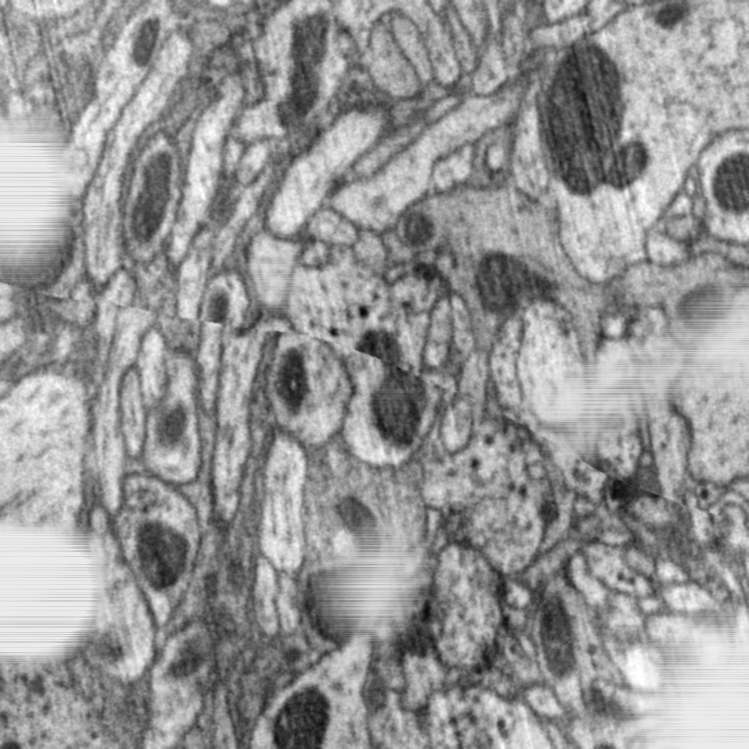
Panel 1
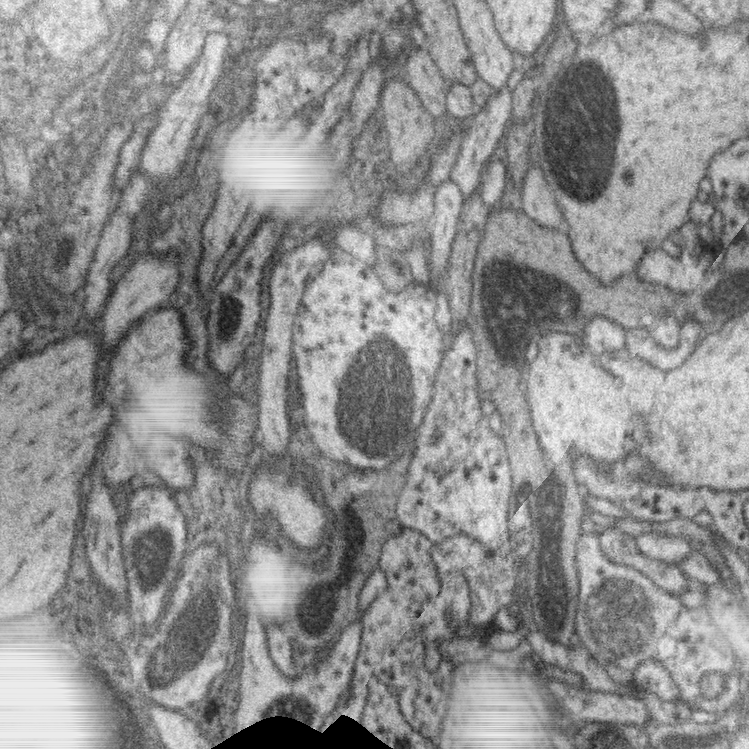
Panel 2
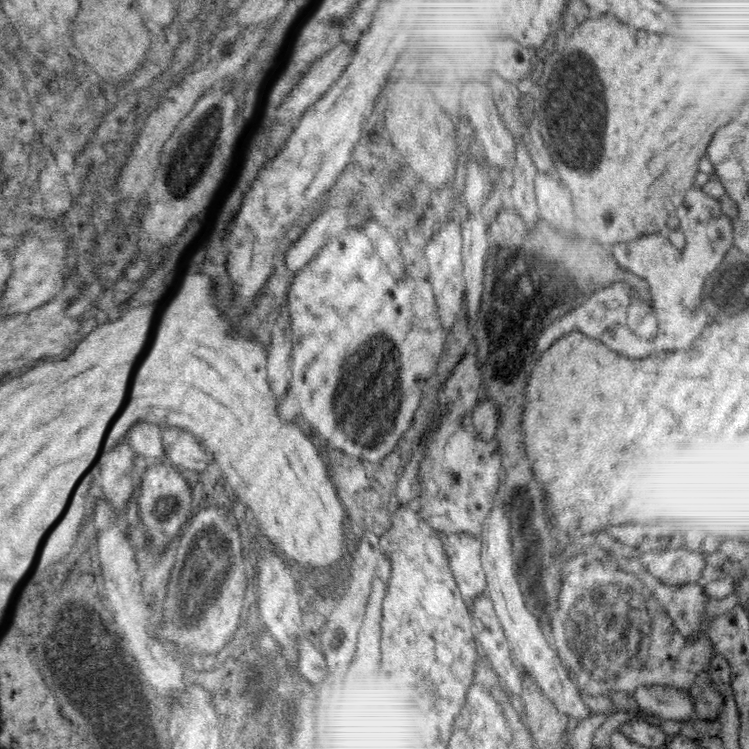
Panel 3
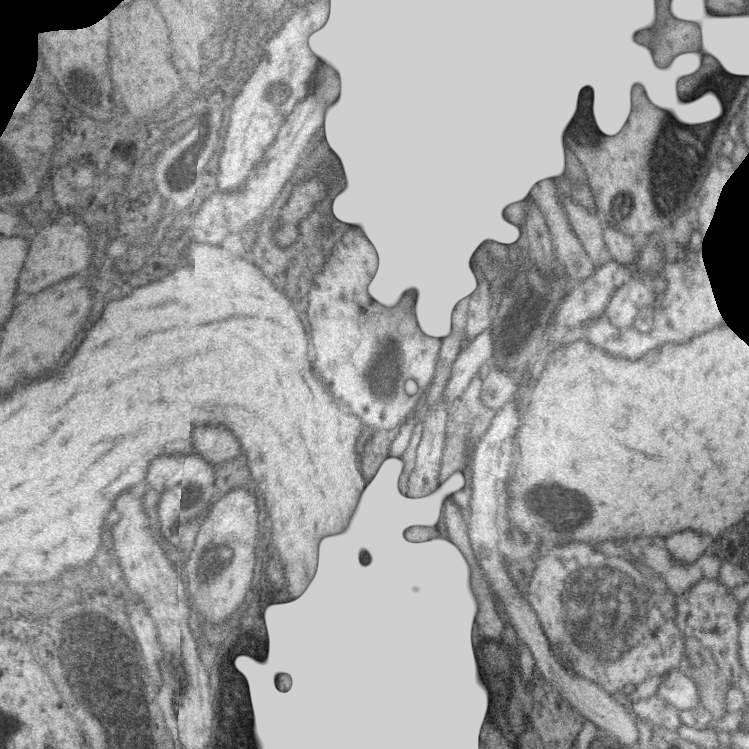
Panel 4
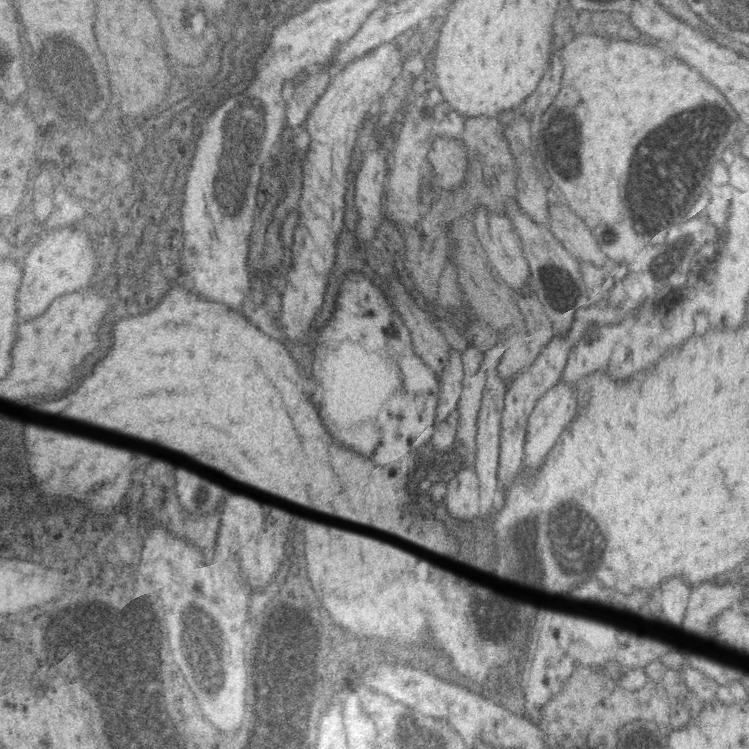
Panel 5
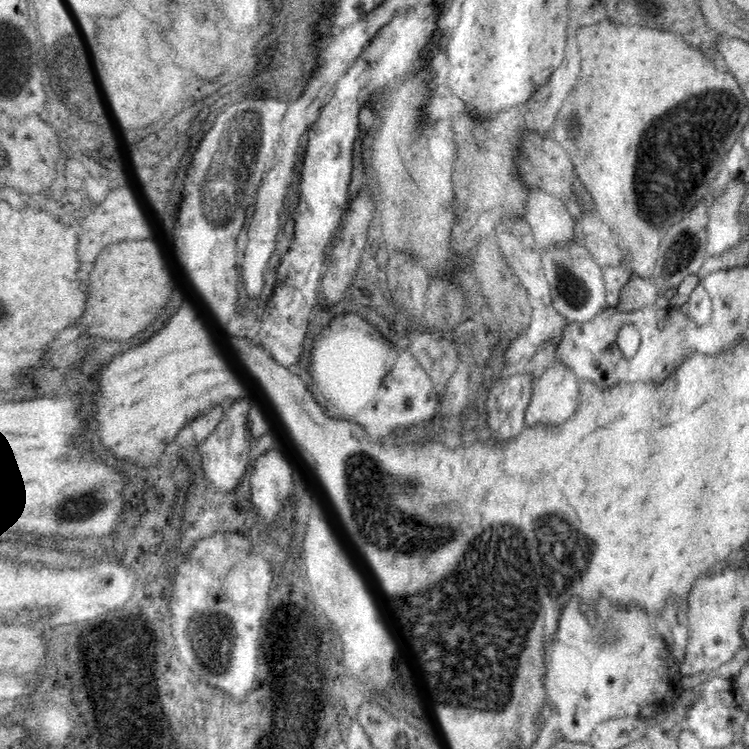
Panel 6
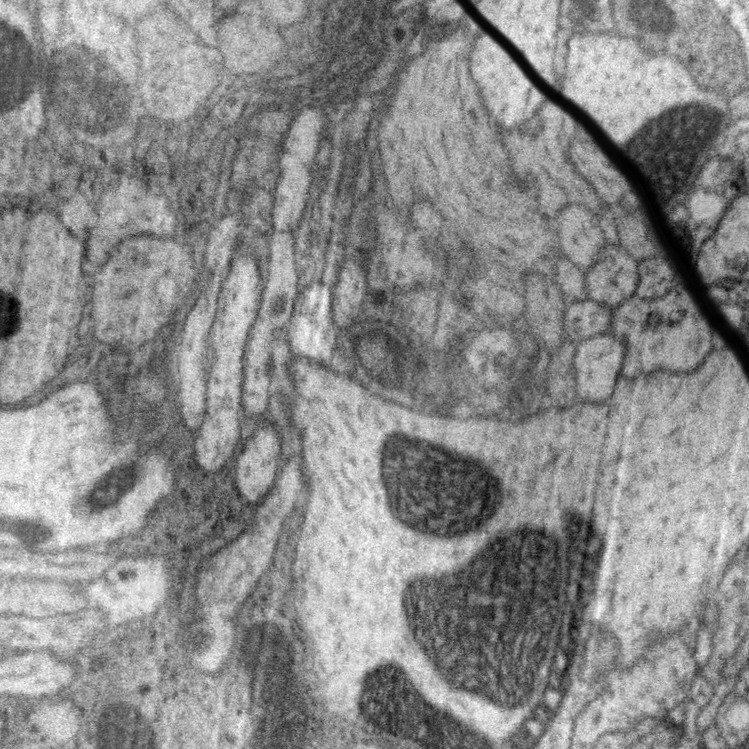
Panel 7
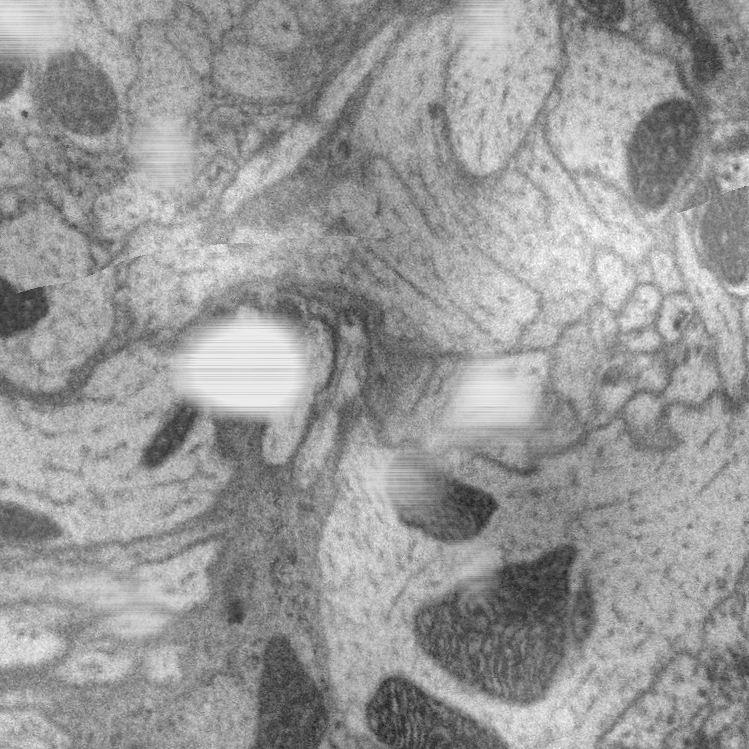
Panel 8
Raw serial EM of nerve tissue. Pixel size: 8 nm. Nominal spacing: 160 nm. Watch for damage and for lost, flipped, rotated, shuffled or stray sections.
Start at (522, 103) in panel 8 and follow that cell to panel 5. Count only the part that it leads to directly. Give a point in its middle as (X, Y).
(494, 48)

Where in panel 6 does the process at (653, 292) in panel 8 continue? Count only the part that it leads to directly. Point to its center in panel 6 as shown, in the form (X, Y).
(578, 291)

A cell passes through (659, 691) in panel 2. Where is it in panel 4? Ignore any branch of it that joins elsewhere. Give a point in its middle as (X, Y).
(676, 688)

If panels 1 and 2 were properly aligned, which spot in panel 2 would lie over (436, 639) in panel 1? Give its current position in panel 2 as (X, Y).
(432, 624)

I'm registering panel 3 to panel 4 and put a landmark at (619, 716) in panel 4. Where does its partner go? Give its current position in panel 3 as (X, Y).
(625, 738)

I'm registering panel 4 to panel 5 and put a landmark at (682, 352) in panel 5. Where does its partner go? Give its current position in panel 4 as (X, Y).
(677, 347)

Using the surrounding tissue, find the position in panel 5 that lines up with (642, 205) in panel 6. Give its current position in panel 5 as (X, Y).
(632, 211)

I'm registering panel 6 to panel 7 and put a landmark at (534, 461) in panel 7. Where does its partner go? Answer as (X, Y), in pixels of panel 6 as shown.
(510, 476)

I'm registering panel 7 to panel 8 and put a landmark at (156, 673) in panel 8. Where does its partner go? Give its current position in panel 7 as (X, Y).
(149, 677)

